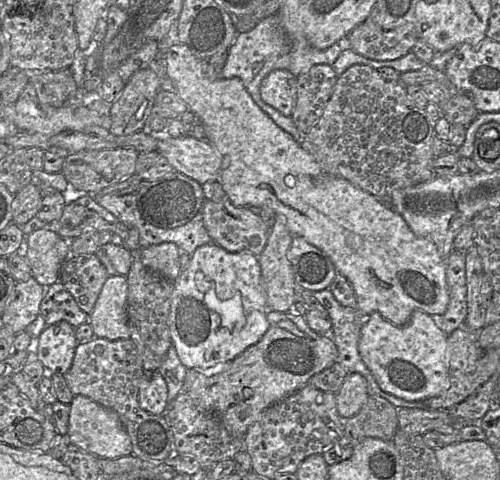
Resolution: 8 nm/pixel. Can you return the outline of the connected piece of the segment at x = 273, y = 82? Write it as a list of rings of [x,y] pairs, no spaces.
[[[271,71],[260,85],[262,100],[285,116],[291,116],[297,98],[297,78],[290,71]]]

